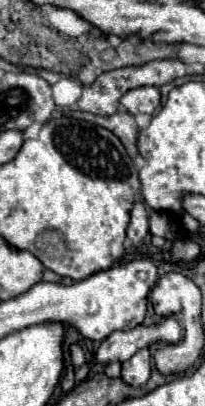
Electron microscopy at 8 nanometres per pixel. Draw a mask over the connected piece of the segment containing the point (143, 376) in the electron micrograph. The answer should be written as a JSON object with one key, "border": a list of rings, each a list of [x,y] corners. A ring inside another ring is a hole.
{"border":[[[139,349],[131,359],[121,365],[121,379],[131,387],[143,387],[151,373],[149,349]]]}

